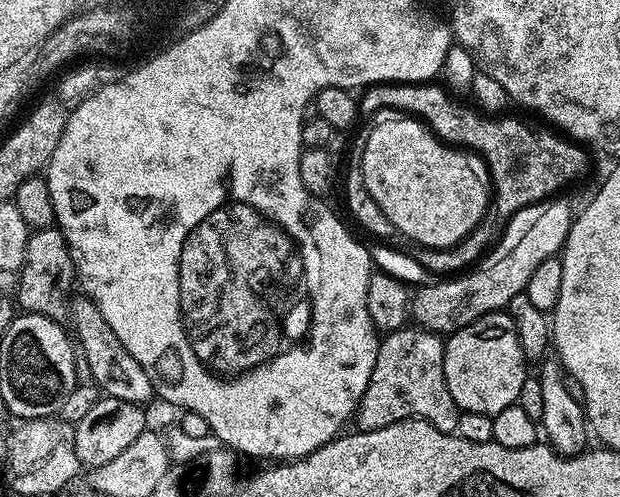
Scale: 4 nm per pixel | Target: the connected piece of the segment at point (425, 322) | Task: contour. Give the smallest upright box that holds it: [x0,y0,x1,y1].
[409,197,573,333]

